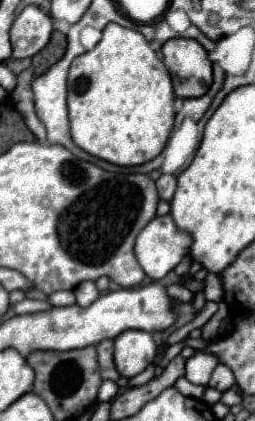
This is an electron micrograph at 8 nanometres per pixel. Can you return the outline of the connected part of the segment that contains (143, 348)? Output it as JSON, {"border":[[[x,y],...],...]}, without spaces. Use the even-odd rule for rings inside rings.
{"border":[[[126,330],[114,338],[114,364],[120,376],[140,374],[156,356],[156,342],[150,332]]]}

